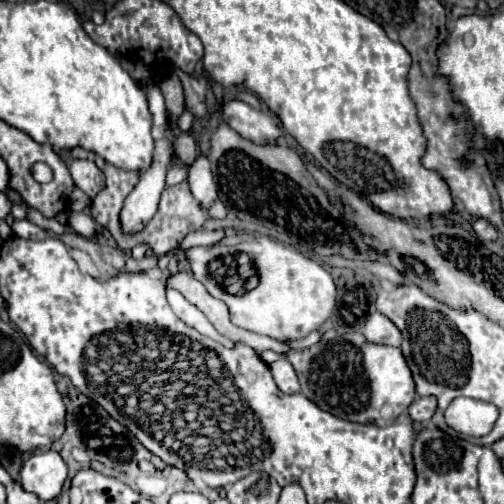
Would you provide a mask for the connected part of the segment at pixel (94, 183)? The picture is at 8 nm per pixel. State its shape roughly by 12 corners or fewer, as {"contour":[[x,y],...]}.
{"contour":[[90,160],[68,164],[74,184],[94,198],[104,188],[104,174]]}

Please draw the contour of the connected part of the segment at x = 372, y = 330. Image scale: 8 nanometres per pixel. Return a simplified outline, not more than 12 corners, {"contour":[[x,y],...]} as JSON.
{"contour":[[382,312],[370,314],[366,340],[402,344],[402,332]]}

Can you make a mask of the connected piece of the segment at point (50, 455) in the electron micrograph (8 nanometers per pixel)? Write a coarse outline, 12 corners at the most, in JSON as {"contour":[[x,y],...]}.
{"contour":[[34,452],[20,484],[42,502],[60,494],[66,462],[58,452]]}

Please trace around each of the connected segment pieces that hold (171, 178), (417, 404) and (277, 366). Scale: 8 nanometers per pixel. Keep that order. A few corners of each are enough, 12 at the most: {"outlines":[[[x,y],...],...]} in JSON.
{"outlines":[[[175,161],[166,175],[166,184],[172,186],[188,177],[188,170]],[[436,396],[416,398],[408,416],[428,424],[436,412]],[[288,360],[272,362],[278,388],[284,394],[300,392],[296,372]]]}

